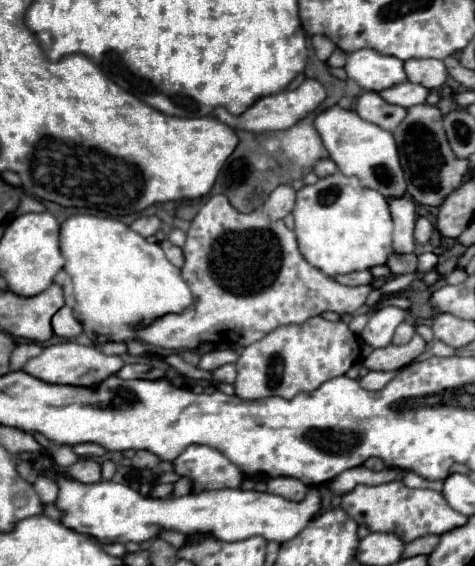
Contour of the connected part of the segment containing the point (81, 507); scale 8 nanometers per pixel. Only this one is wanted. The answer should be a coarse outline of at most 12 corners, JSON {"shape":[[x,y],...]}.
{"shape":[[62,473],[62,523],[100,543],[162,529],[220,541],[294,539],[322,509],[272,493],[218,489],[142,497]]}

